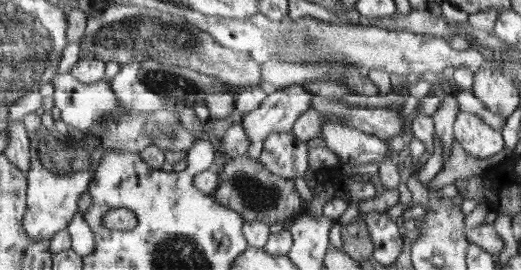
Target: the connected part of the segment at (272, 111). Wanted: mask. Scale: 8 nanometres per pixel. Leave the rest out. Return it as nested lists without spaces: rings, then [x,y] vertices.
[[[300,84],[286,86],[285,88],[278,88],[276,92],[268,95],[259,109],[244,115],[241,124],[251,139],[251,150],[247,152],[247,158],[260,161],[261,151],[265,147],[267,137],[275,133],[292,132],[297,120],[312,109],[313,99],[318,98],[311,91],[307,91],[305,87],[301,87]]]

